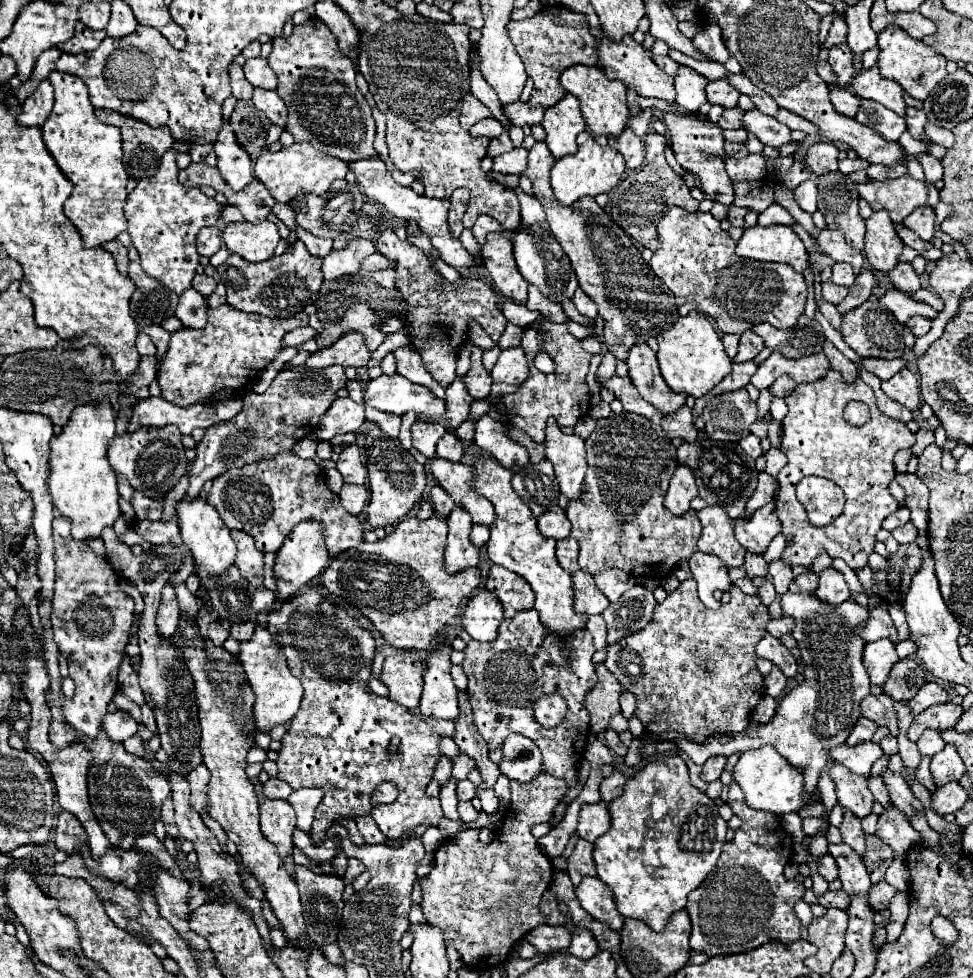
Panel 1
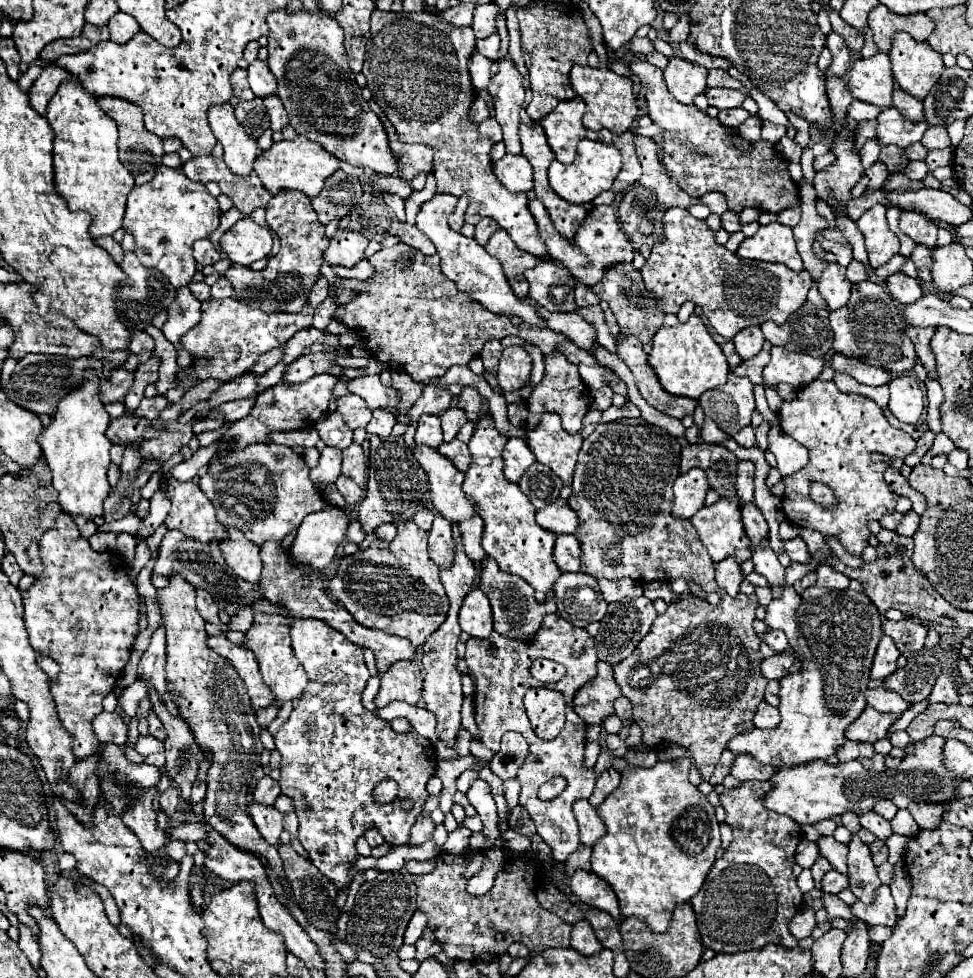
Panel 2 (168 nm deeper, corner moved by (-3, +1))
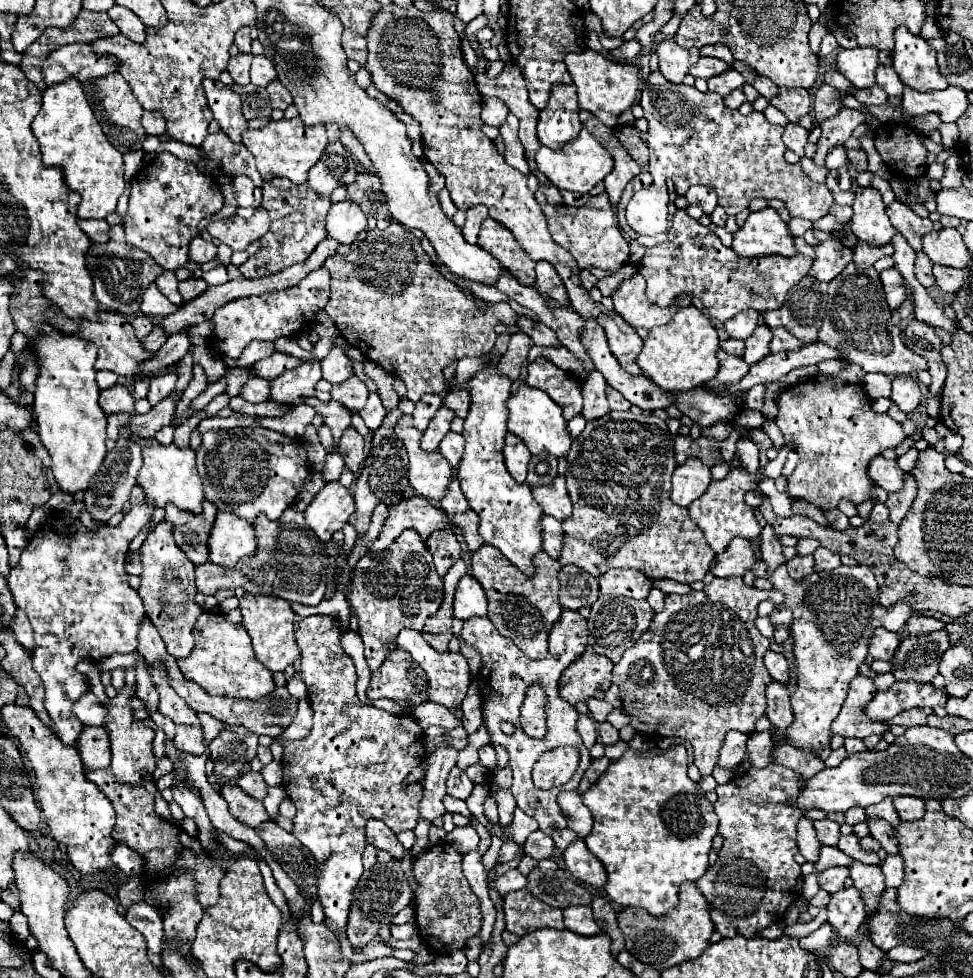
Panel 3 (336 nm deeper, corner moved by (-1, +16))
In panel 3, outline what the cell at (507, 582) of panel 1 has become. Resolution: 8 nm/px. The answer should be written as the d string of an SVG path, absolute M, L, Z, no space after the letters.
M484 544L478 552L472 554L472 576L482 584L488 596L488 618L496 630L510 638L528 658L540 660L548 656L548 634L562 612L557 576L562 566L544 551L536 554L533 563L534 576L526 576L514 564L508 564L508 560L500 556L498 548Z

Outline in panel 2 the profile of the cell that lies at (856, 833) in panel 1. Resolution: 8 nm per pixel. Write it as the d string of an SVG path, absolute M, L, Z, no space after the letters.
M858 833L848 843L848 865L850 865L850 891L864 903L870 903L874 891L880 887L876 865L872 863L870 847L860 841Z

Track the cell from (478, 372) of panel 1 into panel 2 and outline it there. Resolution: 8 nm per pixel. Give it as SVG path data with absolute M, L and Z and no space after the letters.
M472 385L462 387L462 393L460 393L460 397L458 397L458 407L462 407L462 409L466 411L466 417L468 417L470 421L478 421L482 403L484 403L484 399L482 399L482 395L478 393L476 387L472 387Z

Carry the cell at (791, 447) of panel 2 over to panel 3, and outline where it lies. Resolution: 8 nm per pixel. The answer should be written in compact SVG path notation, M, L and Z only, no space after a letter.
M788 446L780 448L780 450L778 450L778 458L772 460L772 462L768 462L766 466L758 468L756 476L750 476L742 466L732 468L730 474L728 474L724 480L712 482L712 484L708 486L708 490L706 490L698 500L694 500L694 502L690 504L688 510L690 510L692 520L702 528L702 532L704 532L708 544L712 546L712 550L714 550L716 554L724 552L726 546L730 544L730 540L736 538L736 536L754 540L754 538L760 534L762 528L760 528L760 524L758 524L758 520L756 520L756 516L754 516L754 510L744 502L744 494L750 492L750 490L754 490L762 478L772 478L772 480L778 478L790 450L792 450L792 448L788 448Z

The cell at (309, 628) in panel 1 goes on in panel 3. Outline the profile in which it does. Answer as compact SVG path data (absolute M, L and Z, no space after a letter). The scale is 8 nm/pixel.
M308 616L296 630L296 642L302 650L302 680L308 688L308 702L314 702L314 726L302 740L284 742L284 790L296 804L296 816L292 820L292 834L312 852L316 860L318 876L318 900L326 914L326 926L334 934L346 932L348 910L352 904L352 890L360 880L362 852L366 848L366 820L380 818L392 832L414 830L418 824L418 804L422 790L418 784L404 786L404 778L416 768L424 756L424 734L412 716L392 716L380 708L372 708L356 696L356 670L352 658L340 646L340 630L330 616Z

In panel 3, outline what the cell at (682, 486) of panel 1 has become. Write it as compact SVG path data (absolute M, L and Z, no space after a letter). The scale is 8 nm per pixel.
M692 458L674 470L672 476L672 492L670 498L678 506L690 506L696 498L700 498L712 482L710 466Z

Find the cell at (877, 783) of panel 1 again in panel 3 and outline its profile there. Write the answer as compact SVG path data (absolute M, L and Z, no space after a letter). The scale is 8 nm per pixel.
M882 800L880 804L866 808L866 816L868 820L886 820L892 828L896 828L900 824L900 818L896 816L896 810L892 808L892 800Z

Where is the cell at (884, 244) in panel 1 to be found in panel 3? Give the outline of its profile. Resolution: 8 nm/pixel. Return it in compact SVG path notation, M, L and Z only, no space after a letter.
M856 188L856 196L852 202L852 234L870 246L884 246L892 240L896 230L890 226L886 216L886 206L880 198L880 192L874 188Z

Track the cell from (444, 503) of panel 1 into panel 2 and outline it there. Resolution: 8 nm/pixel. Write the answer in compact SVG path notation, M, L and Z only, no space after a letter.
M434 511L434 525L430 529L428 551L438 567L446 567L446 563L450 563L452 559L452 523L438 511Z

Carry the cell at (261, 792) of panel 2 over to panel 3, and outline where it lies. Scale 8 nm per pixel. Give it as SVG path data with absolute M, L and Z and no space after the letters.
M250 770L250 772L242 774L242 776L236 780L236 784L242 788L244 794L248 794L248 796L252 796L252 798L256 798L256 800L264 800L266 794L268 794L268 786L264 784L264 778L262 778L260 772L252 772L252 770Z

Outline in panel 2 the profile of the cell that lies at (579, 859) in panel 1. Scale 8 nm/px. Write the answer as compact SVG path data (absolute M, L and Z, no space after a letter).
M580 845L580 847L566 859L566 875L572 877L572 875L576 873L576 869L592 871L592 867L590 867L590 855L592 855L592 847Z

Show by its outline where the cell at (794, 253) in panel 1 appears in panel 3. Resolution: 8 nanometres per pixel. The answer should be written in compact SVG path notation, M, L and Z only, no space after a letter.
M774 208L752 212L744 226L734 232L732 250L742 258L758 256L794 256L794 238Z

